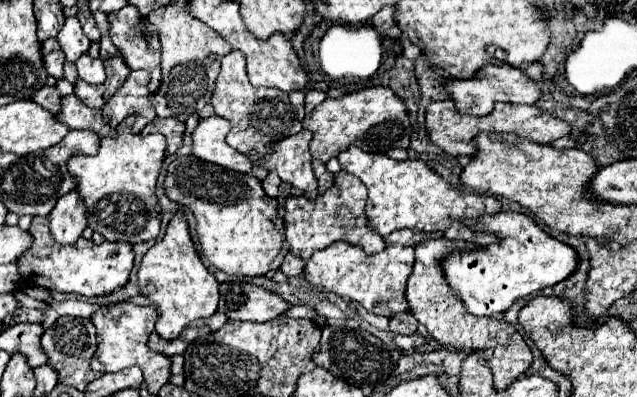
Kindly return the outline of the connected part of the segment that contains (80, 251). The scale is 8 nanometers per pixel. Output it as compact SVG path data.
M34 216L30 234L34 236L34 246L18 258L20 276L24 282L34 282L46 290L80 294L80 296L106 296L128 284L130 270L134 266L134 250L126 242L104 242L94 244L92 240L80 238L72 246L62 246L50 236L48 218Z

